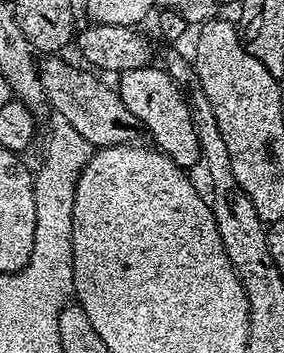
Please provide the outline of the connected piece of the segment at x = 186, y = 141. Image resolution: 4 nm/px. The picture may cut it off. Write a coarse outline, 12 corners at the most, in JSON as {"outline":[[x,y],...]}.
{"outline":[[160,65],[115,89],[175,165],[202,161],[183,91]]}

